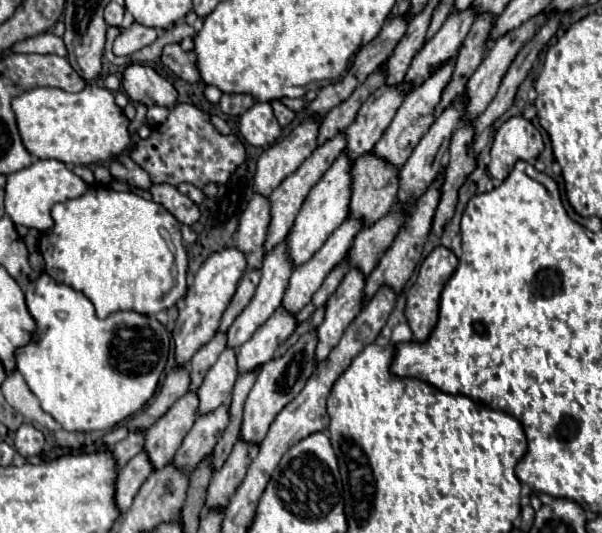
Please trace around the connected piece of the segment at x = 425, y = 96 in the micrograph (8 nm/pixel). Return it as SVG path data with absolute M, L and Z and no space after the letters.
M453 59L449 63L445 63L443 67L439 67L437 71L433 71L433 75L421 87L415 87L413 91L409 91L405 95L405 99L403 99L401 107L397 109L391 125L385 129L385 133L381 135L381 139L375 143L375 147L371 151L375 157L379 157L379 159L387 161L389 165L393 165L395 171L399 171L405 165L405 161L409 159L409 155L413 153L413 149L417 147L417 143L421 141L425 131L435 121L433 107L437 107L437 99L441 99L441 91L445 89L445 83L449 83L451 73L453 73Z

